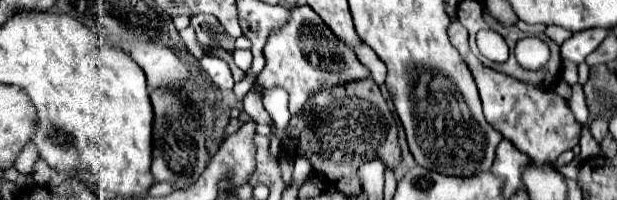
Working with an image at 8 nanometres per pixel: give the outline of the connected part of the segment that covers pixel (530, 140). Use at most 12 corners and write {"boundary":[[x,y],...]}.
{"boundary":[[468,29],[448,35],[486,121],[538,165],[578,145],[566,99],[484,67]]}

